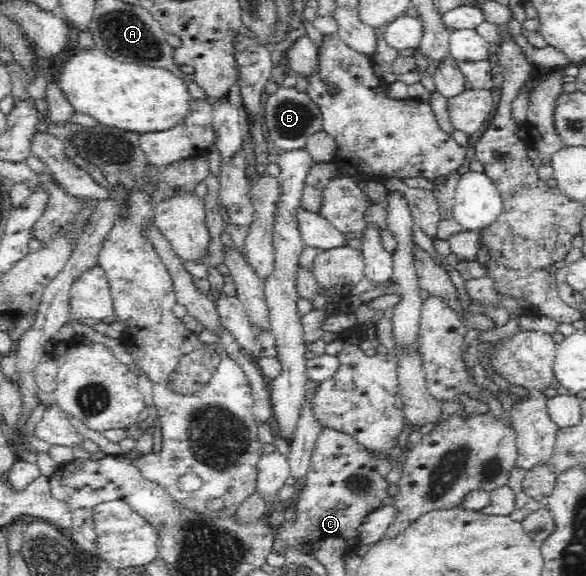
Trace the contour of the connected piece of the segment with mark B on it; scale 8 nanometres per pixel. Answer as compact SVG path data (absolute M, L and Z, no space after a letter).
M277 84L276 90L270 92L265 104L266 113L262 117L268 127L270 144L275 151L306 150L308 139L323 127L320 108L296 87L287 88Z

